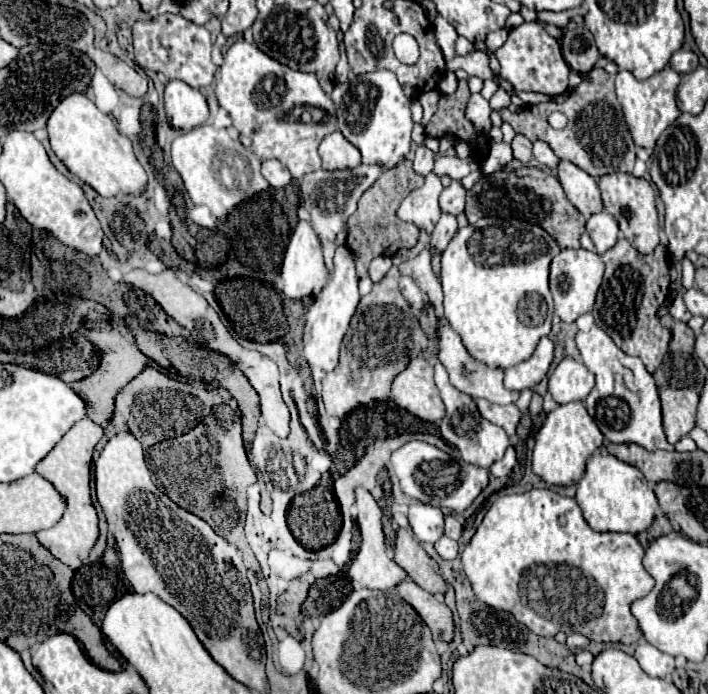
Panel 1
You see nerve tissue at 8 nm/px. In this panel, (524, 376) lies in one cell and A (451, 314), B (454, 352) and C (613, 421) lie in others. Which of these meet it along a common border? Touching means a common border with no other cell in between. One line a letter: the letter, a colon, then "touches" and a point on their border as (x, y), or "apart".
A: touches (527, 357)
B: touches (506, 386)
C: apart

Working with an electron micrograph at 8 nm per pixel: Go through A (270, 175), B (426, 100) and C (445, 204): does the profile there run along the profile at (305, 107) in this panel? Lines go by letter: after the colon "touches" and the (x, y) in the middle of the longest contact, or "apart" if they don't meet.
A: touches (283, 166)
B: apart
C: apart

